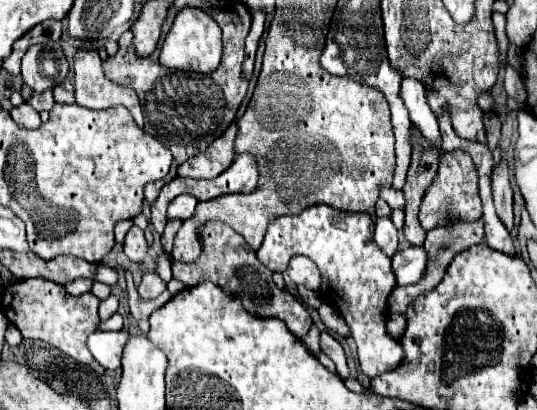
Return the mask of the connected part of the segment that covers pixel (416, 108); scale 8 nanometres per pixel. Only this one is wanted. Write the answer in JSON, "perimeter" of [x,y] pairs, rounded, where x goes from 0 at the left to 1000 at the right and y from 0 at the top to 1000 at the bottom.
{"perimeter":[[[750,190],[747,205],[747,224],[743,239],[750,244],[758,273],[762,273],[762,293],[765,302],[784,317],[788,337],[803,346],[803,356],[814,356],[814,366],[821,366],[821,327],[818,327],[818,302],[810,278],[803,273],[799,254],[795,254],[795,224],[791,210],[769,190]]]}

